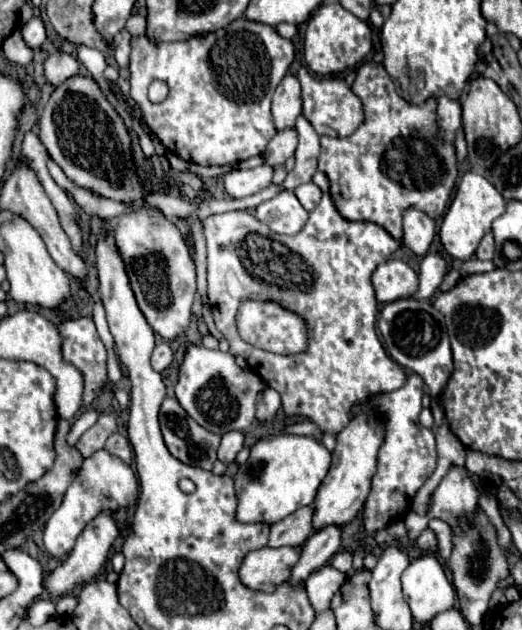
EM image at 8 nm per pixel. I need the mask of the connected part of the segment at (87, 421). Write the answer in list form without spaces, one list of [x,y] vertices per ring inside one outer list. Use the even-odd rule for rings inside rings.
[[[94,409],[87,410],[79,415],[79,418],[77,418],[74,424],[72,424],[71,429],[67,434],[67,443],[69,443],[69,445],[75,445],[79,440],[79,437],[81,437],[81,435],[89,427],[93,426],[96,423],[98,416],[99,413],[96,412]]]

